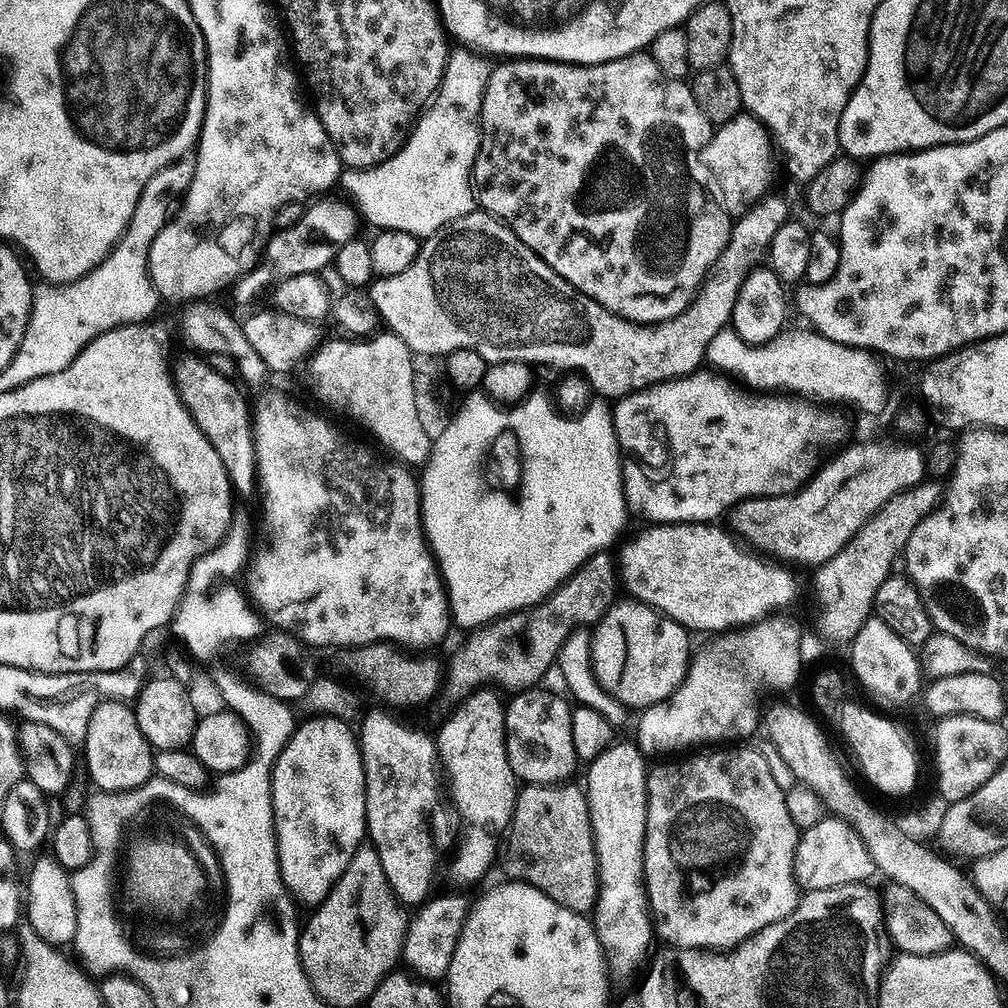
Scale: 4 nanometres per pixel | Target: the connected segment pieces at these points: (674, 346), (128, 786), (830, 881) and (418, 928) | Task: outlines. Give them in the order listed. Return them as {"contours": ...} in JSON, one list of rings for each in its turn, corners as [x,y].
{"contours":[[[[772,195],[757,200],[745,216],[733,223],[732,233],[714,271],[700,285],[692,305],[669,319],[672,324],[663,320],[660,324],[637,324],[635,328],[628,328],[632,321],[620,324],[622,317],[619,316],[617,320],[608,320],[608,324],[604,324],[600,340],[596,340],[588,352],[576,348],[570,350],[568,358],[574,364],[580,364],[577,371],[584,372],[594,390],[602,390],[609,398],[619,398],[637,388],[687,376],[705,363],[714,334],[729,327],[733,319],[742,286],[753,270],[765,263],[770,242],[774,234],[778,234],[778,226],[790,219],[787,202]]],[[[104,702],[96,709],[82,741],[82,760],[88,763],[89,778],[102,792],[127,794],[154,776],[154,749],[138,726],[135,711],[124,702]]],[[[835,814],[825,815],[822,822],[803,829],[794,858],[796,880],[801,889],[813,892],[843,884],[868,882],[876,872],[876,863],[860,833],[848,822]]],[[[452,892],[449,896],[435,895],[424,902],[420,907],[415,909],[416,917],[413,915],[408,922],[408,932],[404,935],[404,955],[403,963],[415,975],[429,981],[436,982],[447,977],[448,967],[450,966],[450,958],[454,958],[454,950],[458,946],[458,938],[462,934],[462,926],[466,922],[470,911],[470,900],[464,896],[459,896],[458,893]]]]}

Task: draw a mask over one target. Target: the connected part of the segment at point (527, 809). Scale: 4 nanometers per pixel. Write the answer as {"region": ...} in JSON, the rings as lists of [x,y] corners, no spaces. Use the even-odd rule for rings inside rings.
{"region":[[[572,782],[558,784],[524,784],[517,791],[516,805],[512,820],[508,823],[506,837],[508,845],[503,845],[504,872],[509,881],[529,884],[542,894],[554,898],[558,906],[588,914],[595,909],[596,899],[600,897],[600,863],[596,860],[596,838],[592,833],[592,819],[588,809],[588,793]]]}

